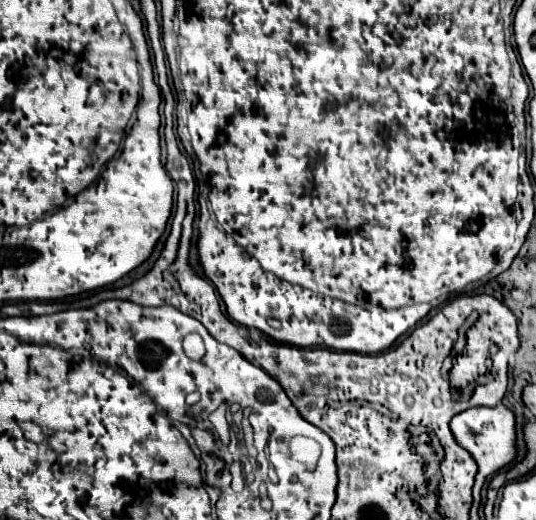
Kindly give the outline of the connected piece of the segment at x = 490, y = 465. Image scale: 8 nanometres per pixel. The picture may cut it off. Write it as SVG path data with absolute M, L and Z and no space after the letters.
M498 403L496 407L472 407L472 409L466 409L450 419L450 431L454 433L454 439L458 441L458 445L462 445L466 451L472 453L472 457L478 465L472 493L474 493L474 497L480 497L480 489L482 489L486 477L496 473L504 465L512 463L516 457L516 419L514 419L514 413L508 407L504 407L502 403Z

